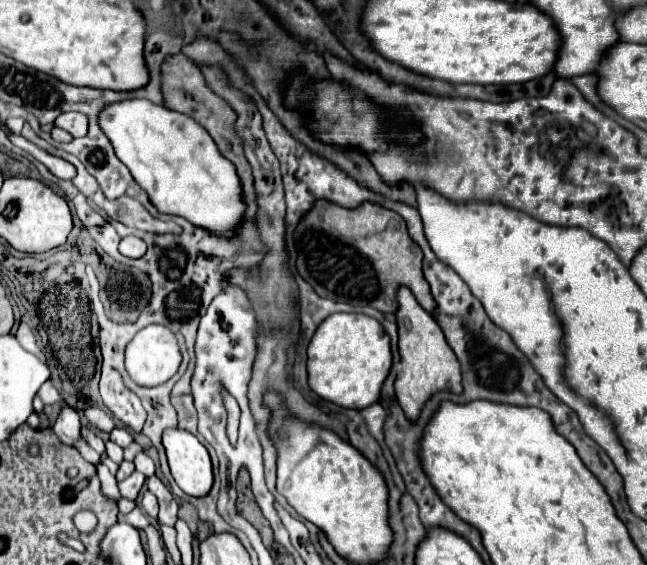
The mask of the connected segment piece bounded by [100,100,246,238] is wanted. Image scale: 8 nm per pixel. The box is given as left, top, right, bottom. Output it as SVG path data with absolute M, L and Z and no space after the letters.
M124 100L106 106L100 114L100 128L108 134L116 156L128 166L130 174L142 190L150 196L150 202L160 214L182 216L190 224L208 230L218 238L232 238L244 222L246 204L242 196L242 184L236 174L236 166L226 160L210 134L192 118L178 114L166 106L152 104L150 100Z

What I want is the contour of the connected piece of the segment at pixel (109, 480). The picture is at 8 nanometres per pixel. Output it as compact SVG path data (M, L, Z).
M104 464L96 466L96 470L98 470L100 484L102 484L102 494L104 494L108 500L118 502L118 500L122 498L122 494L120 494L120 490L118 490L118 482L116 482L116 478L110 474L110 470L108 470Z

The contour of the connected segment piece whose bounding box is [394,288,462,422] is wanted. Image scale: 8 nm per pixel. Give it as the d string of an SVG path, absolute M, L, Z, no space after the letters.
M408 288L398 290L398 304L400 304L400 308L396 312L398 334L400 334L398 348L400 348L404 366L402 366L394 386L396 386L398 404L404 410L406 418L416 422L424 404L432 398L432 394L436 394L440 390L462 394L462 374L460 374L460 362L458 362L456 354L452 352L452 348L448 346L448 342L442 334L442 328L424 308L420 308L420 304L416 302L416 298L412 296L412 292Z

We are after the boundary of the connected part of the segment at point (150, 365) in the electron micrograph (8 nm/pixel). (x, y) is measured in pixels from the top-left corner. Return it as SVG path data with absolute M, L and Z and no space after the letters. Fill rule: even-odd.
M146 326L144 330L140 330L134 340L128 344L126 348L126 370L130 374L130 378L140 384L140 386L160 386L166 380L170 380L182 362L182 354L176 342L176 336L170 328L166 326Z

